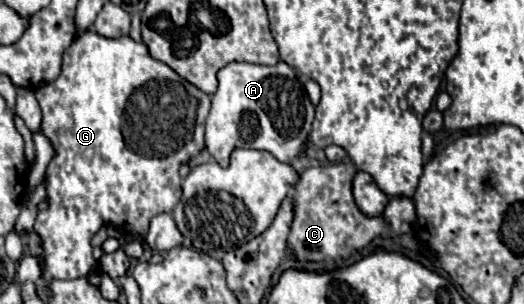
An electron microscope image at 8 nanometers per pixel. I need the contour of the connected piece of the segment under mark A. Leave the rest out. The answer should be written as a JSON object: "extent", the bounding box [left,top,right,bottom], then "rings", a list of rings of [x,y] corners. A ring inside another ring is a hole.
{"extent":[206,62,314,166],"rings":[[[232,62],[218,72],[218,90],[212,94],[212,108],[206,118],[206,150],[216,158],[220,166],[228,166],[230,152],[234,148],[266,150],[280,162],[288,162],[304,150],[308,132],[314,120],[314,106],[306,96],[296,70],[284,62],[276,66],[258,66],[248,62]]]}

